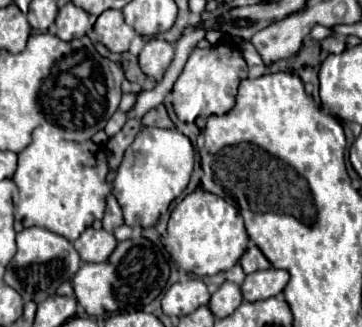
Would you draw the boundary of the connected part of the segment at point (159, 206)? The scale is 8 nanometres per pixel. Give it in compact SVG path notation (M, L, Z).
M143 127L135 141L127 147L113 181L113 195L121 205L123 221L131 227L153 227L161 213L169 209L171 201L177 199L187 187L189 175L193 171L193 157L193 145L181 131Z

